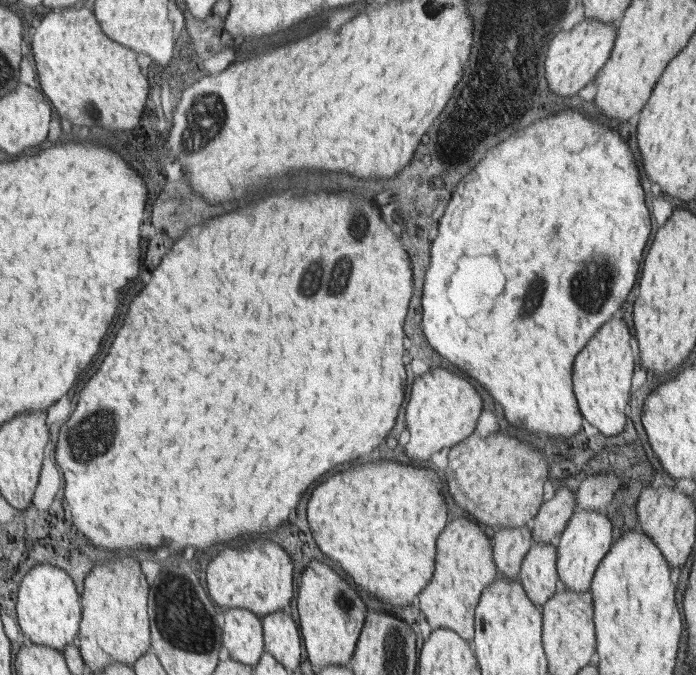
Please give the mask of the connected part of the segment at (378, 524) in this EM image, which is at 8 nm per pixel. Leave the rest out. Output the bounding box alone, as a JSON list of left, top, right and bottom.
[308,462,446,610]

